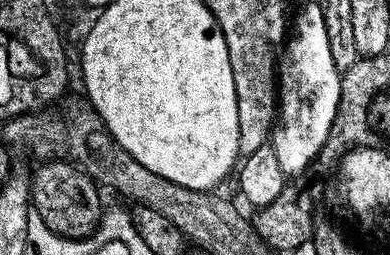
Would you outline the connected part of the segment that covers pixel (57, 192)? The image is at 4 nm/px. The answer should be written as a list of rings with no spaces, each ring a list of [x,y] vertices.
[[[46,160],[41,163],[42,166],[38,171],[33,171],[30,179],[30,200],[32,203],[33,213],[40,216],[40,220],[44,220],[44,224],[48,224],[48,228],[52,228],[52,232],[56,232],[61,238],[88,238],[98,228],[98,223],[102,221],[104,213],[104,205],[102,206],[102,198],[100,187],[93,178],[90,178],[81,166],[69,160]]]

